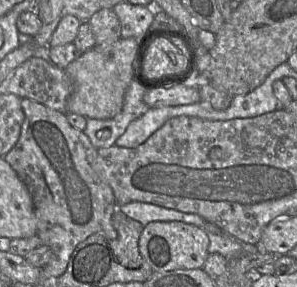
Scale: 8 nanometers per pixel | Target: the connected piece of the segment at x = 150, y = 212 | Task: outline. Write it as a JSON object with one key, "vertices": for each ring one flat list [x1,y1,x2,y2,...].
{"vertices":[[130,202,119,206,118,209,144,226,154,221,179,221,206,229,208,224,197,214,184,213,146,202]]}

